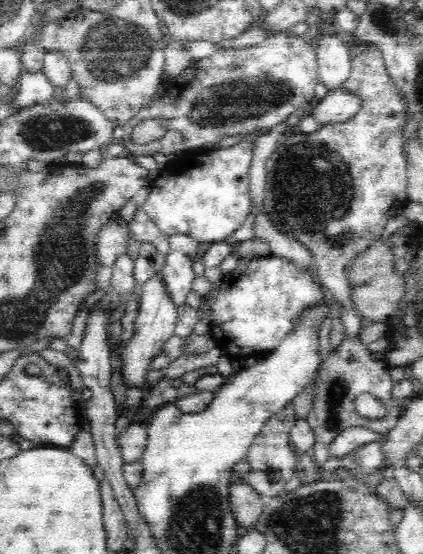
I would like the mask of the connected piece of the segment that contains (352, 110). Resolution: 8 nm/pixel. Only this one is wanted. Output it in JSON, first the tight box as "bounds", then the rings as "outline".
{"bounds":[310,90,362,126],"outline":[[[348,90],[330,91],[310,114],[320,126],[335,125],[351,120],[361,109],[362,100]]]}

